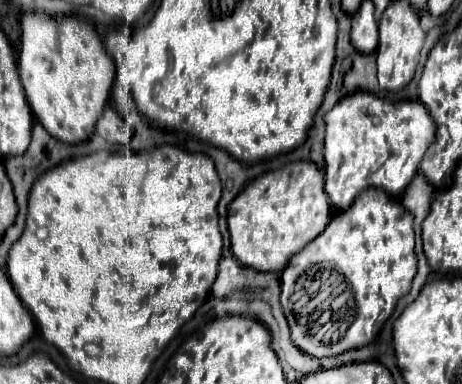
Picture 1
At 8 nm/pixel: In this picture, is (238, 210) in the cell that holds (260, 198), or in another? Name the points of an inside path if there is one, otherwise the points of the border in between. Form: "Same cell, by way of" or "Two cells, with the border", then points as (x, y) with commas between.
Same cell, by way of (251, 207)

